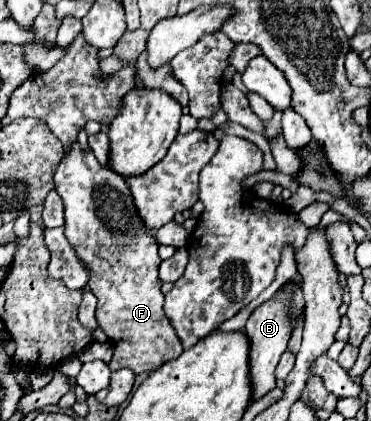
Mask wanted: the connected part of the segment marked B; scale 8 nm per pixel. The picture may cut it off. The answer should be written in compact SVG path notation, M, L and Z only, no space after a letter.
M280 290L272 300L260 304L246 322L246 336L248 336L248 342L250 342L248 362L250 362L250 374L252 374L252 392L254 392L252 398L254 398L254 402L260 400L264 394L268 394L276 386L274 368L276 368L276 362L280 360L280 356L284 354L284 350L288 346L288 340L290 340L290 332L292 332L290 330L288 304L286 304L288 298L290 298L290 294Z

